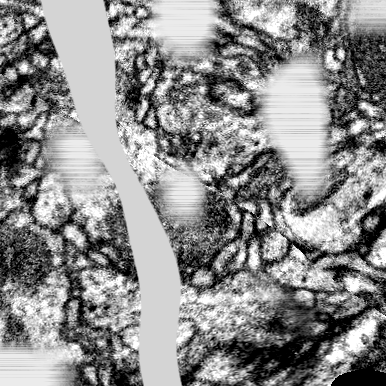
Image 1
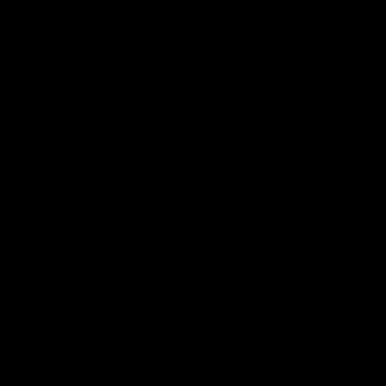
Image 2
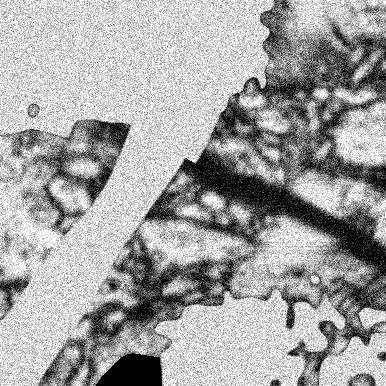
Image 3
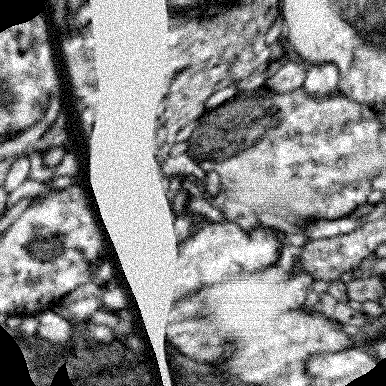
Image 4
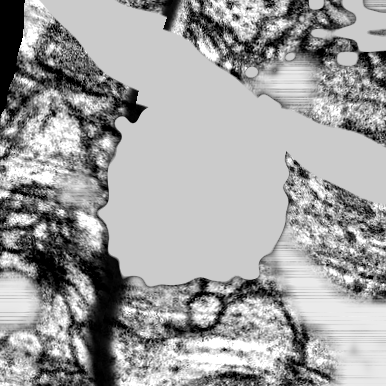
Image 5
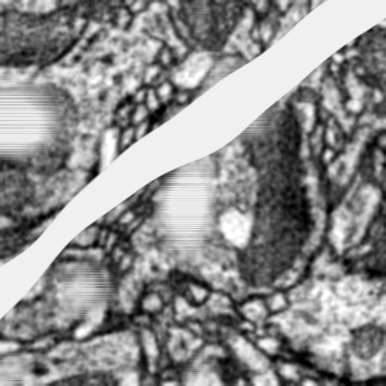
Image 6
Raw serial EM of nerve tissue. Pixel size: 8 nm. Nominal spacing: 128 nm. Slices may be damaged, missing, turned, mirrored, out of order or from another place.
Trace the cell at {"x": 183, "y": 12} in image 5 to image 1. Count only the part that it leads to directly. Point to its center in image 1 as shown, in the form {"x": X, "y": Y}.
{"x": 228, "y": 93}

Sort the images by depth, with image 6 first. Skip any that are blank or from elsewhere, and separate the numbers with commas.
6, 3, 5, 4, 1

